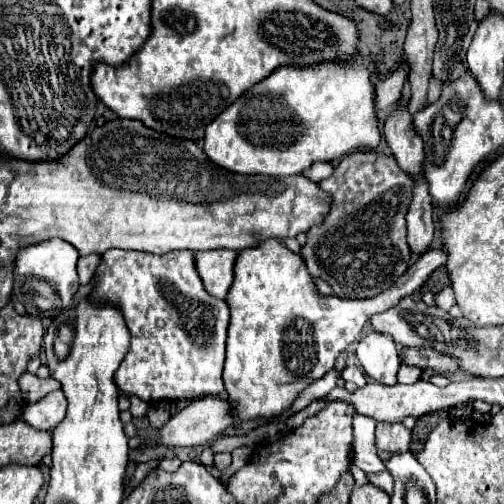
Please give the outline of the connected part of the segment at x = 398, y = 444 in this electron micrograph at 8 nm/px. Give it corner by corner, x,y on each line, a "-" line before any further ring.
376,424
376,448
380,460
388,460
396,452
406,452
410,446
410,430
404,424

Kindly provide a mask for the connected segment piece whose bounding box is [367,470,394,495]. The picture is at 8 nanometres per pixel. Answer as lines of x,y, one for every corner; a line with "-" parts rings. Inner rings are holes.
387,470
375,474
369,473
367,474
367,478
371,484
375,486
378,485
378,487
384,490
388,495
392,494
394,485
393,478

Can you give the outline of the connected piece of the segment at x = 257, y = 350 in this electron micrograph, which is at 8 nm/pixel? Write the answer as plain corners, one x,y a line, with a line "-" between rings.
272,238
268,242
260,242
260,246
252,246
252,250
240,250
236,258
238,260
234,264
234,282
226,296
232,316
228,326
222,378
228,400
234,406
234,424
240,424
256,418
272,420
274,416
280,416
284,410
288,410
306,386
310,386
314,380
322,378
328,370
334,368
336,356
348,344
358,340
366,320
372,314
380,314
380,310
392,308
396,302
400,302
400,298
414,294
428,280
428,276
446,262
446,252
440,248
422,254
386,292
368,300
342,300
338,296
322,296
314,284
314,278
306,272
304,260
298,254
290,252
286,244

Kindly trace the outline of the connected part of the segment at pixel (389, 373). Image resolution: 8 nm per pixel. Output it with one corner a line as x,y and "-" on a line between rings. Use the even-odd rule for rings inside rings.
372,332
368,336
362,338
362,342
358,344
356,356
362,362
364,372
380,382
380,384
396,384
396,374
400,368
400,360
398,360
398,350
396,344
390,336
386,334
378,334

